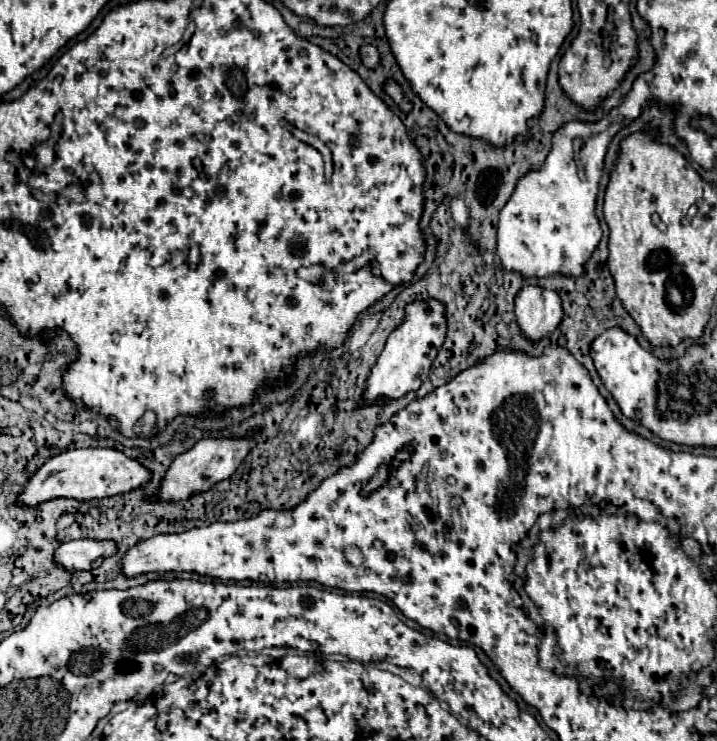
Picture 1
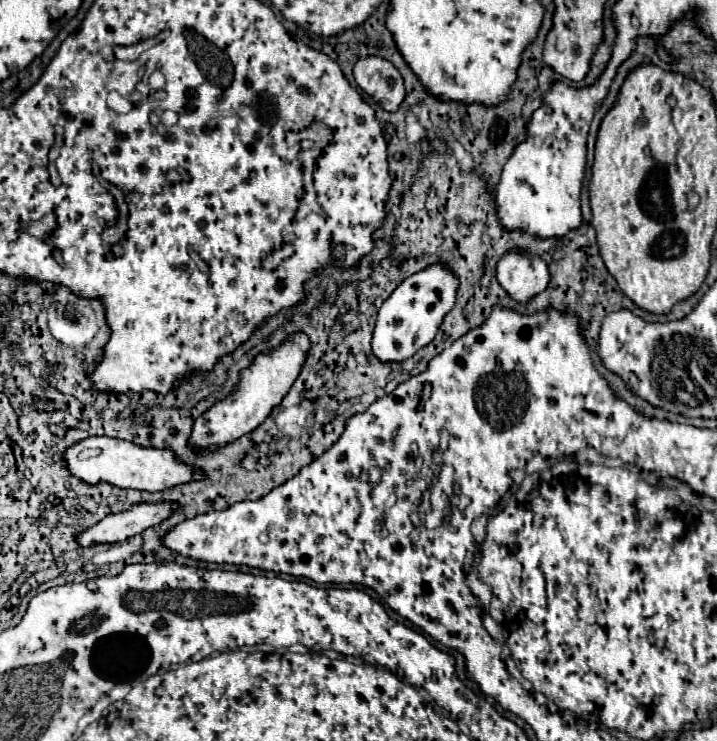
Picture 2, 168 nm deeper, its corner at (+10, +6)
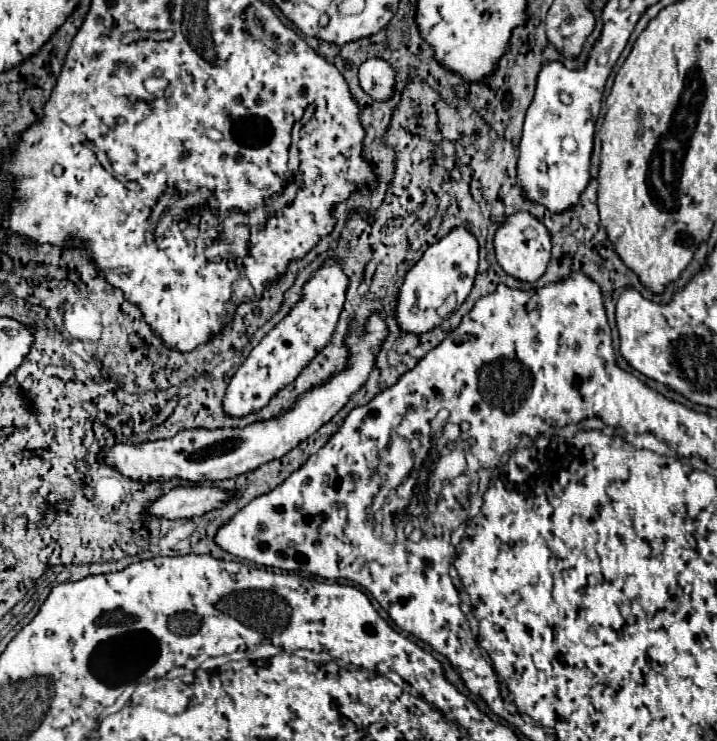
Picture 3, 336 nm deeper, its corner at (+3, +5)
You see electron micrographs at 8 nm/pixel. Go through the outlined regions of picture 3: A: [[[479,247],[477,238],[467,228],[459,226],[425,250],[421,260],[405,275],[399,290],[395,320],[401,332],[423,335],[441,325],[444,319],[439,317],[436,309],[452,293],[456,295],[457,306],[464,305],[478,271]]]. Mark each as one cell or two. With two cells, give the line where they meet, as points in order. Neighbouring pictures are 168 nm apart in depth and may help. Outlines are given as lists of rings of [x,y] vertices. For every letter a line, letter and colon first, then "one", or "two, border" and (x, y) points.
A: one

